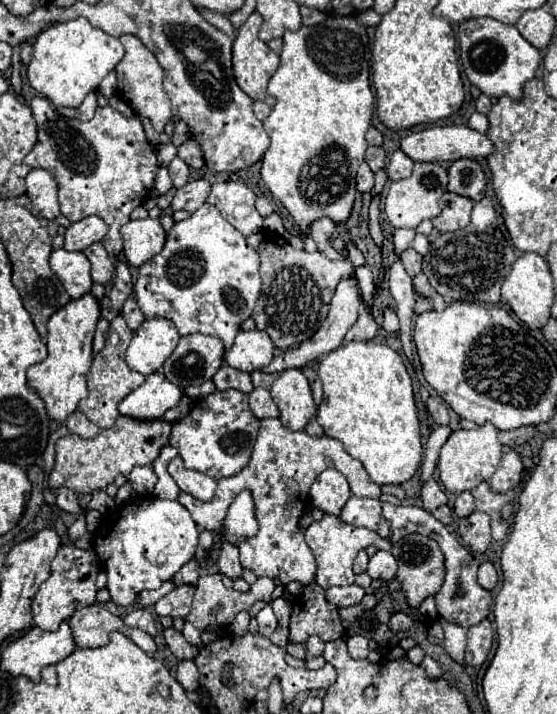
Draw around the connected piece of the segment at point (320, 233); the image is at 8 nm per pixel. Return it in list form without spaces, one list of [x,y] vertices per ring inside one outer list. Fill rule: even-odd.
[[[318,218],[318,220],[314,220],[312,224],[310,224],[310,236],[314,238],[314,242],[318,244],[318,250],[324,254],[324,256],[328,256],[330,260],[342,260],[344,256],[342,256],[342,252],[338,252],[338,250],[334,250],[330,244],[328,244],[328,240],[330,240],[330,236],[334,234],[334,230],[336,230],[336,224],[330,220],[330,218]]]

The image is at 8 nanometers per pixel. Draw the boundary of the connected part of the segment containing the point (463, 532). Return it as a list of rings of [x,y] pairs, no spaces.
[[[472,512],[458,520],[458,534],[472,552],[484,552],[492,544],[490,536],[490,516],[484,512]]]

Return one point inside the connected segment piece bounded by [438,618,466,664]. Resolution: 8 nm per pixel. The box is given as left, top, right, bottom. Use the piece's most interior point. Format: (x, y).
(454, 636)

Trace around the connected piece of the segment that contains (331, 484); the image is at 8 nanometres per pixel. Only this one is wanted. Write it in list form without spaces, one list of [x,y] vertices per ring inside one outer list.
[[[324,470],[310,488],[310,500],[324,514],[338,516],[350,498],[348,480],[338,470]]]

